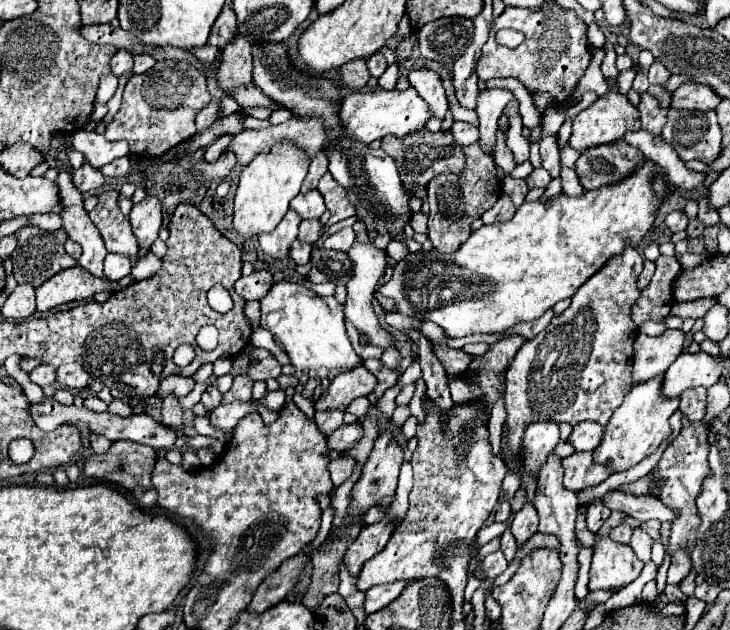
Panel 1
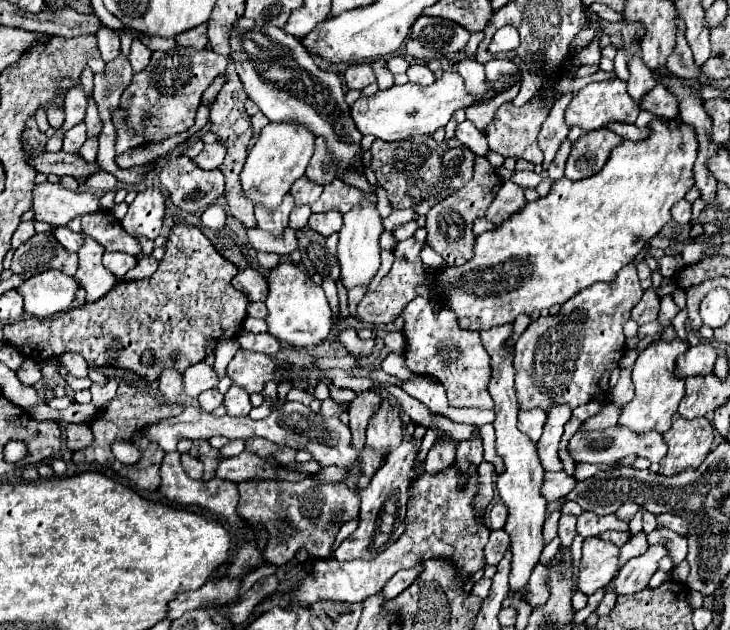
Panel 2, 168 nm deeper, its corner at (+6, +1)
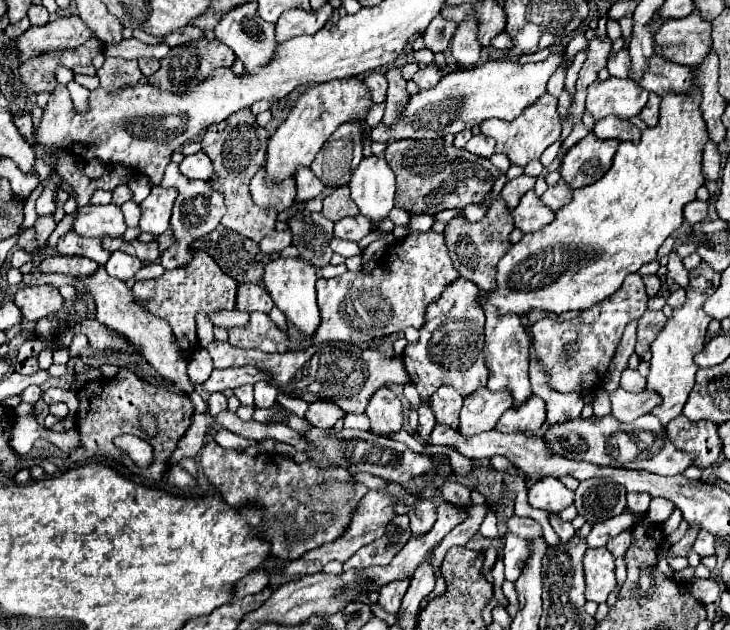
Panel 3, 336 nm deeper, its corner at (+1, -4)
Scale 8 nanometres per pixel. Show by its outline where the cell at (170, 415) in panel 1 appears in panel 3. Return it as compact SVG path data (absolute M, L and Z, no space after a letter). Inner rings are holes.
M101 265L93 275L85 277L85 279L76 279L74 277L60 273L25 273L21 285L31 287L31 285L51 284L57 288L65 285L75 285L75 287L83 287L85 293L89 293L95 299L95 317L99 323L119 331L121 335L125 335L127 339L131 339L143 353L143 357L157 369L157 373L171 381L173 385L177 385L183 393L193 393L195 385L191 383L189 375L187 375L187 359L181 355L179 345L175 345L175 337L171 333L171 327L167 321L153 317L151 313L145 311L145 307L139 307L139 303L135 303L135 299L131 299L131 291L129 287L121 281L115 279L111 275L107 275L105 267Z

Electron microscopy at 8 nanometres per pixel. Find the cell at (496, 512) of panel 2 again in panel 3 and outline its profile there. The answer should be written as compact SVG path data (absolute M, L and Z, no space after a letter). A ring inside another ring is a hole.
M513 515L513 517L507 521L507 529L509 529L513 535L521 537L521 539L531 539L531 537L535 537L535 535L543 535L541 525L539 525L537 521L527 519L527 517L517 517L517 515Z

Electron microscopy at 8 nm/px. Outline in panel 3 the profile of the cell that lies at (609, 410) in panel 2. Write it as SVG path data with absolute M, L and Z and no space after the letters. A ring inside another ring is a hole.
M621 387L611 391L611 405L613 405L613 417L619 423L631 423L637 417L651 411L651 407L659 405L659 395L651 391L641 393L627 393Z

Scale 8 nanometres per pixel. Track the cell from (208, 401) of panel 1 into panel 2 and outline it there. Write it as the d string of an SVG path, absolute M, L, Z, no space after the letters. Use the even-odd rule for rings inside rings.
M206 390L206 392L202 392L202 394L198 396L198 404L200 404L204 410L208 410L208 412L216 410L216 408L222 404L222 400L224 400L224 396L222 396L218 390Z

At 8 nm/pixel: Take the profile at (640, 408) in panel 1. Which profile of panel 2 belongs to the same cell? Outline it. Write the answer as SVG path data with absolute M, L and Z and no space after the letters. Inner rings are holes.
M682 338L674 340L658 340L650 344L636 360L632 368L632 382L636 388L634 400L622 410L618 424L628 426L632 432L642 434L648 430L658 428L658 432L664 432L670 428L670 420L678 410L680 400L684 398L684 378L678 378L674 370L674 362L678 354L684 354L688 350L688 344Z

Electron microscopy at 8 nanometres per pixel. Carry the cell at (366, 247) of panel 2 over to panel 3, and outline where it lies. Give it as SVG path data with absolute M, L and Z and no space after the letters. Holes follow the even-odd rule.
M363 157L349 181L351 199L375 231L389 217L395 195L395 175L383 157Z

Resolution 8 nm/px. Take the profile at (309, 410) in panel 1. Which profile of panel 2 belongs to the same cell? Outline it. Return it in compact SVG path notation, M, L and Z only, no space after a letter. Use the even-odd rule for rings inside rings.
M232 385L224 395L224 406L228 408L230 416L248 416L252 410L248 392L236 385Z

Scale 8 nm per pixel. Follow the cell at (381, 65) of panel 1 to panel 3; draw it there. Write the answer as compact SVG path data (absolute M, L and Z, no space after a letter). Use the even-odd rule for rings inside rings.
M393 67L385 73L387 81L389 81L389 89L387 89L387 99L385 99L385 117L387 123L391 123L391 119L395 119L395 115L399 115L399 111L403 109L403 103L409 99L409 93L405 91L405 79L401 77L401 69Z

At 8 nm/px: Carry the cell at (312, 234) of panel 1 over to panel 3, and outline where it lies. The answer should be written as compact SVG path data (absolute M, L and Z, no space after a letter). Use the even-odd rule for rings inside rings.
M363 215L343 217L335 223L335 229L333 229L333 237L347 239L347 241L359 241L369 233L371 233L371 223L367 223L367 219L363 219Z

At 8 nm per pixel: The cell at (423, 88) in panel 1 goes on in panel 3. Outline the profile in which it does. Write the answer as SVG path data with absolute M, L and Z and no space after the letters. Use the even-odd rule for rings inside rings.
M429 65L429 67L421 67L415 75L413 75L413 81L419 85L419 89L431 89L435 87L435 83L439 83L439 79L449 73L449 69L439 69L435 65Z

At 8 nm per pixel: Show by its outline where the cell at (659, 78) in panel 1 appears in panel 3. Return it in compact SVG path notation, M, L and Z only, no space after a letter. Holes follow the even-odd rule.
M695 13L681 19L663 19L653 41L657 55L695 67L711 51L711 25Z

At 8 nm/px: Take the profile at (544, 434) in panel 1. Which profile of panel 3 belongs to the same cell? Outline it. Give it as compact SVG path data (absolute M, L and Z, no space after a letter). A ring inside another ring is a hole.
M533 395L523 407L513 407L501 415L495 423L495 431L501 433L541 433L545 425L545 401Z

